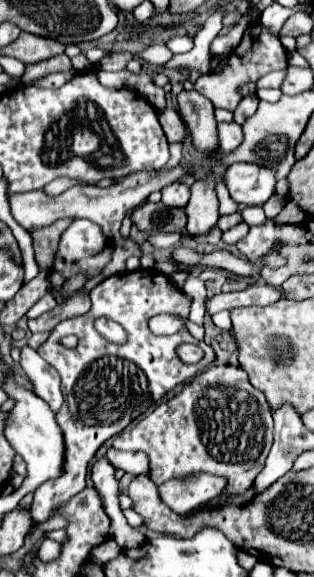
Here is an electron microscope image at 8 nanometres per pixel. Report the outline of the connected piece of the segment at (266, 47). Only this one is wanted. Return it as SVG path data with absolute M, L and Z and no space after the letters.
M254 20L248 24L248 28L242 36L242 42L228 54L226 66L220 72L208 72L206 76L200 76L196 80L196 90L202 96L206 96L214 104L214 108L226 108L226 110L234 112L242 100L242 96L238 94L238 88L242 84L254 82L272 70L284 70L286 66L288 66L288 52L280 44L278 36L272 34L262 22Z

